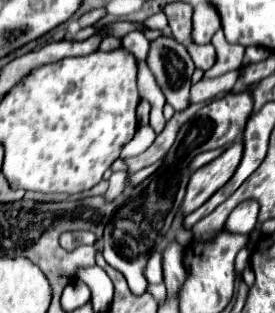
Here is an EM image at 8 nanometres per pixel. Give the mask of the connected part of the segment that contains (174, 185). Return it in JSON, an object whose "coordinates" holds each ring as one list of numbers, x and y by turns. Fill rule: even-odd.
{"coordinates":[[246,91,228,93,226,97,204,105,186,125,182,125,176,143,166,155,166,165,152,177,148,177,142,185,138,185,138,189,134,189,134,193,124,201,124,205,112,215,108,227,104,229,102,255,108,265,118,269,126,277,132,293,140,295,146,291,148,283,142,275,142,269,148,257,158,249,158,245,164,243,174,217,180,213,180,205,186,193,184,185,188,183,188,161,202,151,220,149,242,137,244,125,252,111,252,93]]}

